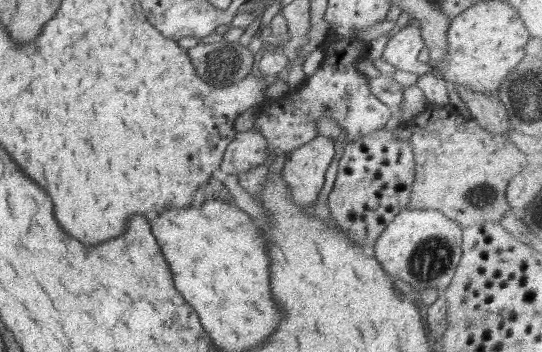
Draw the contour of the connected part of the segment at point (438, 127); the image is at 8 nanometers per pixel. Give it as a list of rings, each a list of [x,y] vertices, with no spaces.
[[[435,103],[427,106],[423,114],[418,115],[415,120],[408,122],[405,126],[414,132],[408,142],[416,154],[416,180],[412,185],[412,195],[407,208],[439,210],[449,219],[459,223],[462,230],[477,223],[499,222],[505,212],[510,210],[506,201],[505,186],[513,178],[513,170],[517,170],[519,174],[526,168],[526,164],[523,162],[524,152],[515,148],[515,144],[509,144],[505,136],[497,133],[490,134],[479,127],[474,119],[465,118],[450,105]]]

